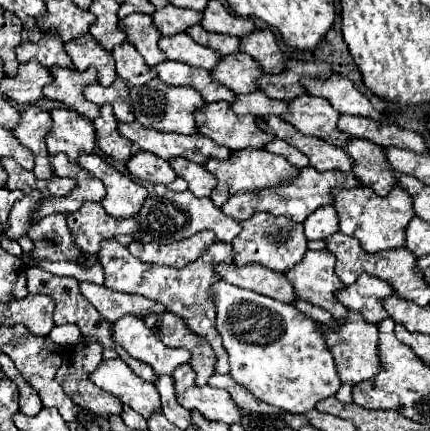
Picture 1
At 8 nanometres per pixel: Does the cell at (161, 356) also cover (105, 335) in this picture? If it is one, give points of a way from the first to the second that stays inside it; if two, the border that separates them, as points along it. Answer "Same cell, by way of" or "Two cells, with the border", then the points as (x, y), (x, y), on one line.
Two cells, with the border (113, 323), (114, 342), (123, 347), (131, 357), (150, 365), (156, 376)

